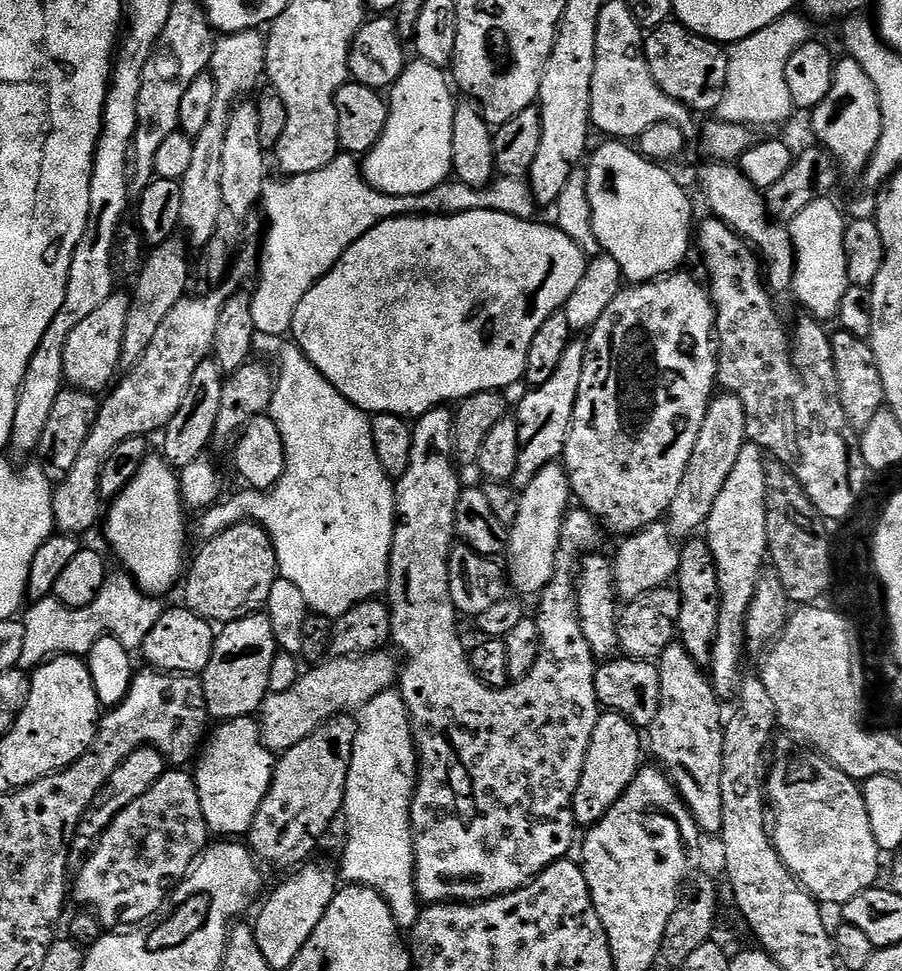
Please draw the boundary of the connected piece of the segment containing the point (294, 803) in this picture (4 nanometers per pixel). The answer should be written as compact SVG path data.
M352 714L332 716L325 724L318 726L314 734L302 738L298 746L290 746L275 761L272 769L272 781L266 798L262 798L262 806L258 806L258 814L254 814L254 822L246 837L247 847L253 856L261 861L269 860L272 864L288 864L299 856L308 856L316 848L316 843L328 832L332 823L344 811L344 795L346 794L346 778L350 770L350 758L354 750L354 738L358 734L357 717Z

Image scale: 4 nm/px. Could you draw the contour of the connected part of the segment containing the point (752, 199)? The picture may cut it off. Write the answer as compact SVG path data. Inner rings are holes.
M708 162L705 165L700 172L700 186L712 207L711 215L715 219L725 220L729 228L733 228L742 239L758 249L762 257L763 275L773 293L791 293L792 280L795 277L795 246L792 245L789 229L770 215L765 193L753 186L750 178L731 163Z

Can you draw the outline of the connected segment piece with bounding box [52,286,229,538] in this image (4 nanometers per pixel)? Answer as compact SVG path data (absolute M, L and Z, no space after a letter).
M220 286L213 288L216 289L205 296L189 294L180 300L178 306L166 314L166 322L162 322L158 334L154 334L154 342L150 342L146 354L142 354L140 361L127 369L115 387L103 397L100 413L90 434L86 434L86 442L82 442L82 451L74 461L74 467L64 481L52 489L57 533L80 538L95 524L97 527L102 516L102 466L106 466L106 458L114 454L114 446L126 442L131 436L147 437L148 432L159 433L167 428L170 418L178 414L178 406L182 406L182 397L186 395L186 386L190 386L190 378L194 378L194 370L212 356L218 314L222 314L229 298L229 293L223 292Z

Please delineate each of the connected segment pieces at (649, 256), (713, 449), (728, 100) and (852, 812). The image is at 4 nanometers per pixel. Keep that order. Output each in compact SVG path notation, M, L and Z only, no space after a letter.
M609 139L587 161L589 210L592 211L593 232L601 249L612 256L623 272L623 279L629 285L647 284L659 276L677 271L688 256L688 243L694 240L692 204L684 188L667 172L667 167L640 155L631 143Z
M731 394L713 395L708 403L706 418L702 418L702 430L698 430L698 442L694 442L694 454L690 454L678 494L674 494L674 502L666 513L666 523L672 536L688 538L695 533L692 532L695 528L703 529L707 525L710 510L714 510L714 502L718 494L722 494L722 486L726 486L726 478L730 478L734 462L738 462L738 454L742 454L747 440L746 410L740 397Z
M803 15L779 17L768 26L742 38L727 49L726 94L718 109L719 119L739 124L784 124L794 113L790 86L786 86L786 66L802 45L809 43L813 25Z
M811 754L792 760L788 768L780 764L766 780L766 796L770 801L770 835L772 845L778 850L784 865L794 874L794 878L821 905L842 906L850 902L863 889L877 885L880 874L882 850L877 846L870 827L869 812L861 785L842 774L825 756Z

